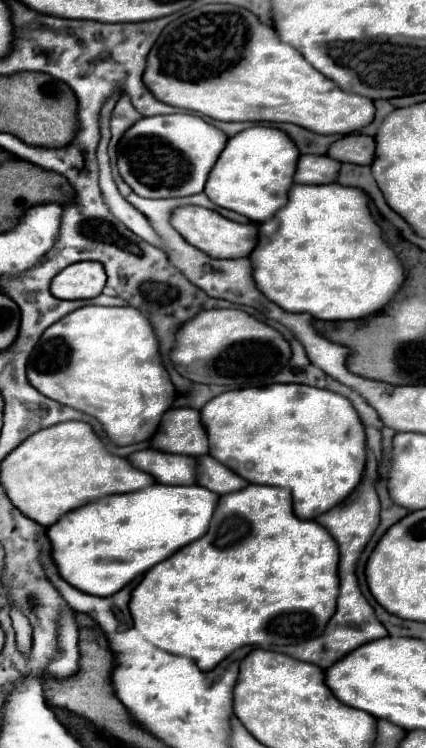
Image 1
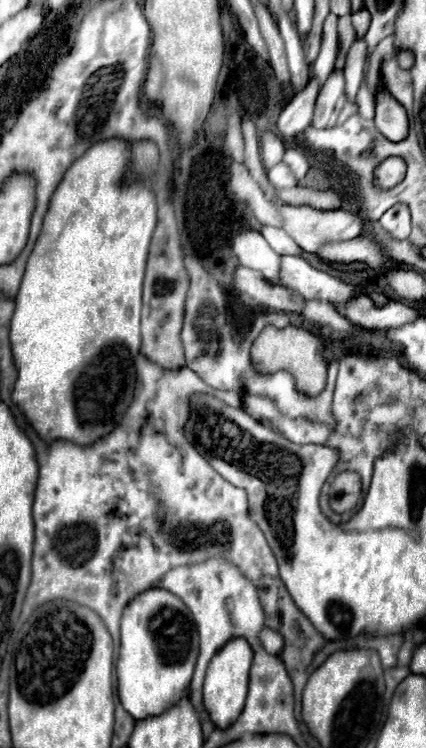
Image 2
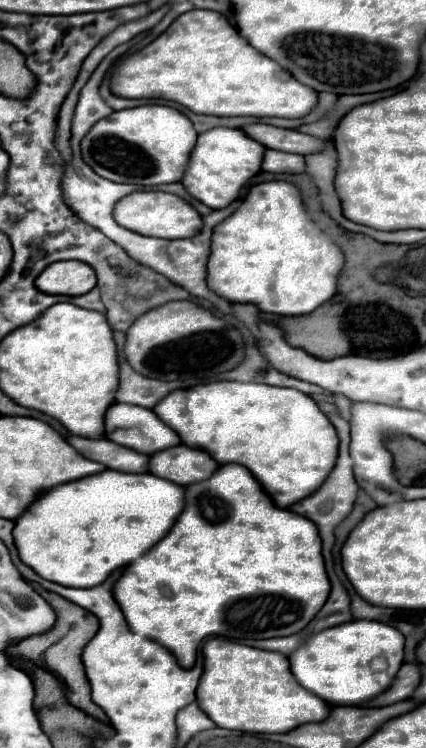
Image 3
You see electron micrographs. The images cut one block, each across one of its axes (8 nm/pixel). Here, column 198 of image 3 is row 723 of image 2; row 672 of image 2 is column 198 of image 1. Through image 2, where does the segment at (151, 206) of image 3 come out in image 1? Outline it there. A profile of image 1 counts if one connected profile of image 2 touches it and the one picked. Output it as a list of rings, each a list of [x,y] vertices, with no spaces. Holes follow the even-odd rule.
[[[180,206],[180,208],[176,208],[170,216],[170,224],[188,244],[196,246],[198,250],[202,250],[202,252],[206,252],[208,256],[214,256],[214,258],[248,256],[258,242],[258,228],[256,226],[232,222],[232,220],[220,216],[218,212],[202,208],[202,206]]]

